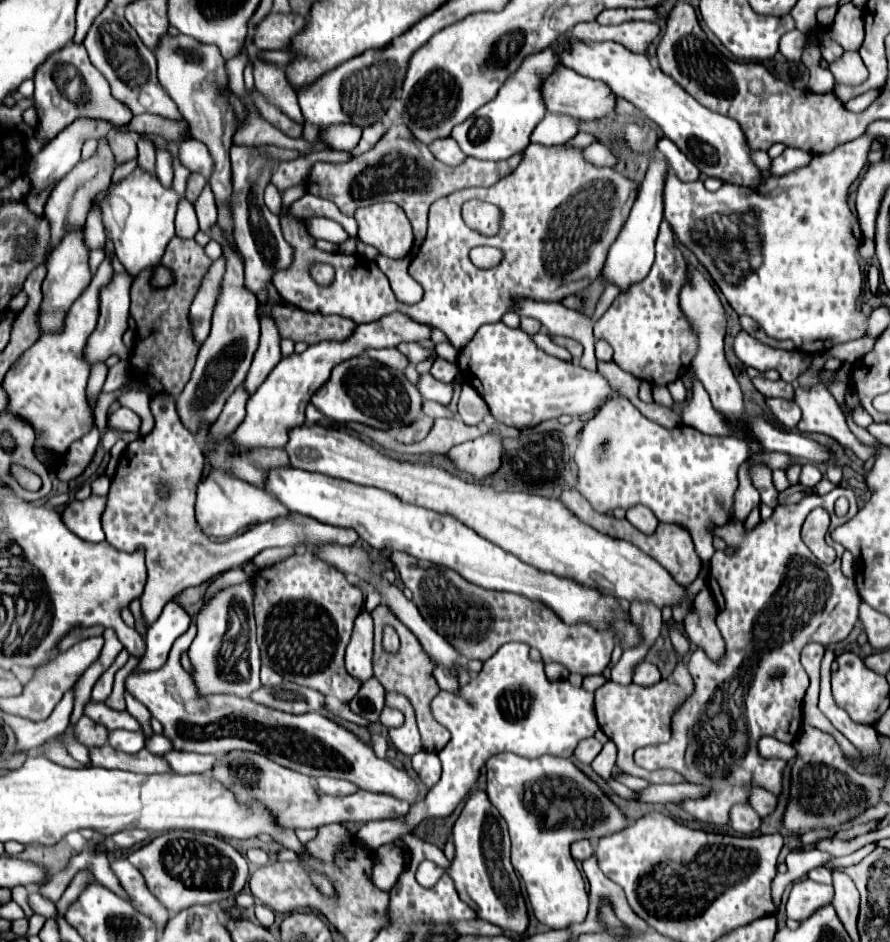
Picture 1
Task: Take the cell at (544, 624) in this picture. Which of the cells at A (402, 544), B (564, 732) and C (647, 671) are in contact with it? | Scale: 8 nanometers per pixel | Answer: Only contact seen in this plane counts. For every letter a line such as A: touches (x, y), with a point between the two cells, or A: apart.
A: touches (508, 592)
B: touches (504, 644)
C: apart

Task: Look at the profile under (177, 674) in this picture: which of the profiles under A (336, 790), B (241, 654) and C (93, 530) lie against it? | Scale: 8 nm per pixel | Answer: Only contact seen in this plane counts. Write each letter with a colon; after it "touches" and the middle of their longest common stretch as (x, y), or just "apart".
A: touches (338, 778)
B: touches (212, 695)
C: apart

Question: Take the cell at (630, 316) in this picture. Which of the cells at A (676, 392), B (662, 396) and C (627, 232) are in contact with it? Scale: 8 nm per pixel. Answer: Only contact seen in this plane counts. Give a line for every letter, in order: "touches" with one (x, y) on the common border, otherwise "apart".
A: touches (674, 380)
B: touches (659, 384)
C: touches (652, 262)

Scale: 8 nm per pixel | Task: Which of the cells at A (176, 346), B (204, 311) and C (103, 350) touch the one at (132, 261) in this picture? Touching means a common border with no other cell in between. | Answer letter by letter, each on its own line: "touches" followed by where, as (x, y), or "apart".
A: touches (159, 259)
B: apart
C: touches (129, 272)

